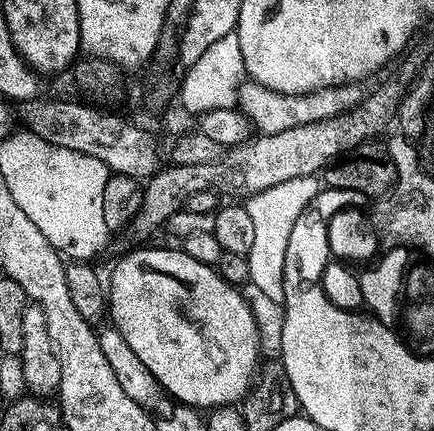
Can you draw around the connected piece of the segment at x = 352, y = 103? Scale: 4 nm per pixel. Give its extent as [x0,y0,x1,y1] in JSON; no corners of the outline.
[237,79,365,134]

